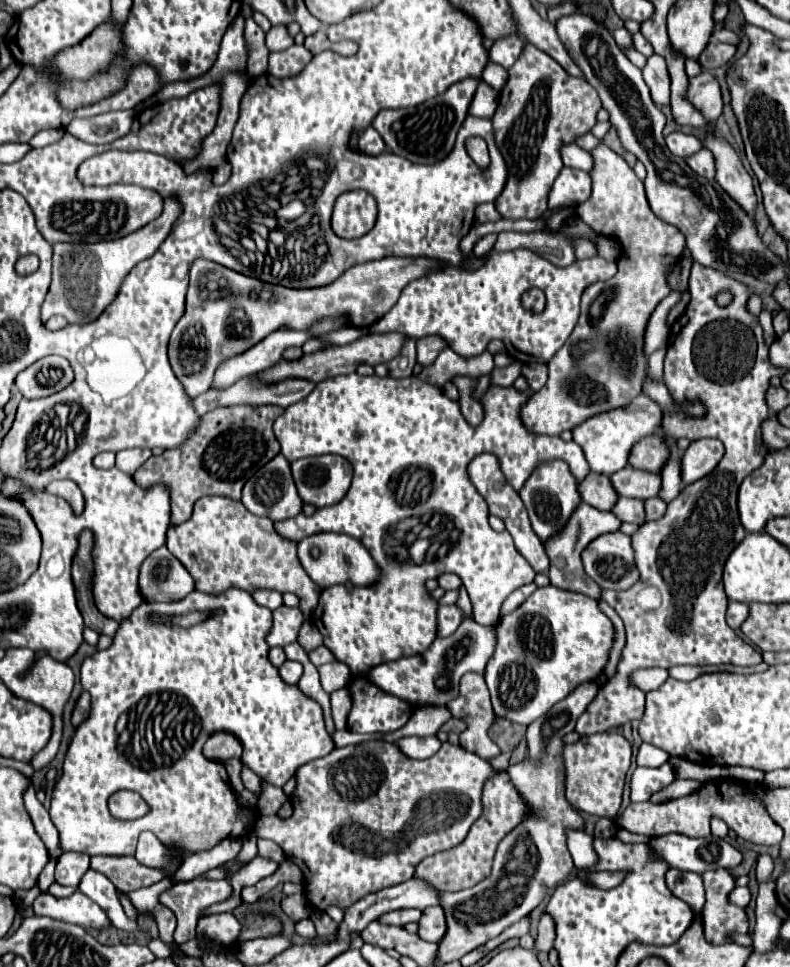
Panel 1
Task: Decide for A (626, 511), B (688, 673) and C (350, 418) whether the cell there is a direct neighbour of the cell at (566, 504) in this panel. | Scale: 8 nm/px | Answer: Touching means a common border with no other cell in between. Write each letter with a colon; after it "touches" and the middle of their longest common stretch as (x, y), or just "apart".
A: apart
B: apart
C: touches (545, 463)

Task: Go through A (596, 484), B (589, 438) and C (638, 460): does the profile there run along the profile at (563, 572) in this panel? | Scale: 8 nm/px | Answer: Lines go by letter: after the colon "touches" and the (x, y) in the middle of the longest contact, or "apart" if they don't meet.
A: touches (594, 506)
B: apart
C: apart

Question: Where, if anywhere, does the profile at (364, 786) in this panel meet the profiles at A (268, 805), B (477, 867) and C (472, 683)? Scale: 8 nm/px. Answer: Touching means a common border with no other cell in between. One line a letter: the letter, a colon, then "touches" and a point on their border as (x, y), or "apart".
A: touches (268, 815)
B: touches (468, 830)
C: touches (472, 752)

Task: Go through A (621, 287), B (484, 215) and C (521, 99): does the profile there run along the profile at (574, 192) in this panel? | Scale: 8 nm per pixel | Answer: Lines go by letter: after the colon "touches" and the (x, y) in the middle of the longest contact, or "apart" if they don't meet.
A: touches (591, 189)
B: apart
C: touches (551, 187)

